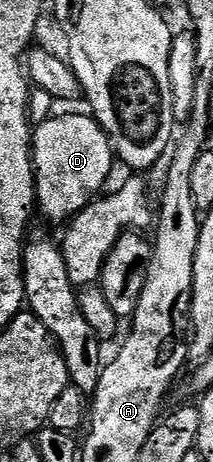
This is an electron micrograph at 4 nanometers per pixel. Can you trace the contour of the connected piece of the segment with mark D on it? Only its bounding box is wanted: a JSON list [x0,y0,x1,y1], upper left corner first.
[32,113,114,224]

